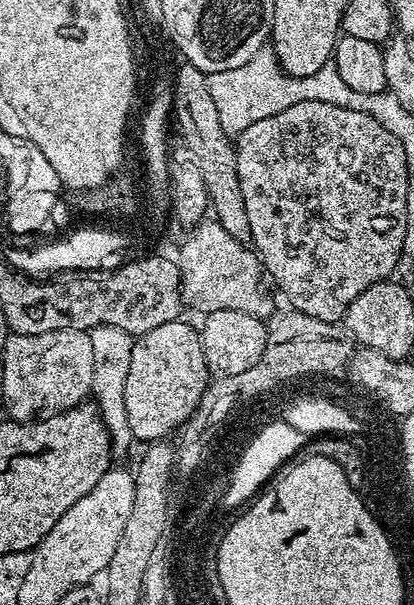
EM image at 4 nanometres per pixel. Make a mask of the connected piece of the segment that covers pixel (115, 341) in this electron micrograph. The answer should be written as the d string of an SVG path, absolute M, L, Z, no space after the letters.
M100 325L89 330L92 340L92 388L93 401L98 407L101 419L109 433L111 451L118 457L124 455L135 443L135 436L129 427L128 410L125 407L124 389L128 380L129 361L134 347L133 335L114 325Z

